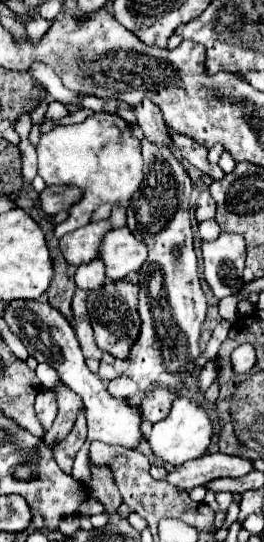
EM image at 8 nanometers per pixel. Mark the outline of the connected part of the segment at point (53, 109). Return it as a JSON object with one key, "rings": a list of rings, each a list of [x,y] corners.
{"rings":[[[53,100],[49,103],[45,117],[51,121],[58,121],[68,114],[65,105],[59,101]]]}

